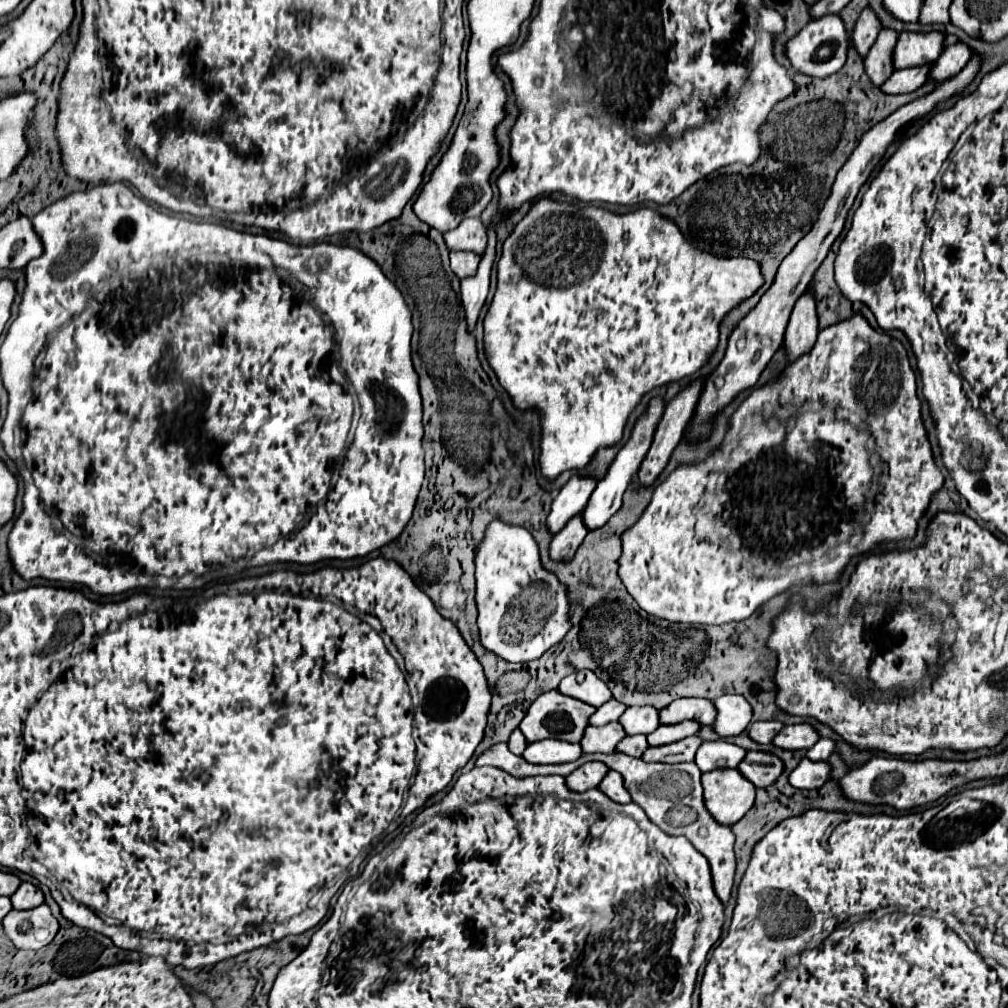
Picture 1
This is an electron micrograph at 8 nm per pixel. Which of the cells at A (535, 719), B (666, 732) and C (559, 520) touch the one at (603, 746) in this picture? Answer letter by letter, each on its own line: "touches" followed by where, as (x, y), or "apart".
A: touches (583, 733)
B: apart
C: apart

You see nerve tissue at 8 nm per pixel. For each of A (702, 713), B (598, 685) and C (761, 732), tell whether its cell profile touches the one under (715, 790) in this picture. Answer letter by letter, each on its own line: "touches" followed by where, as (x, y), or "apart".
A: apart
B: apart
C: apart

